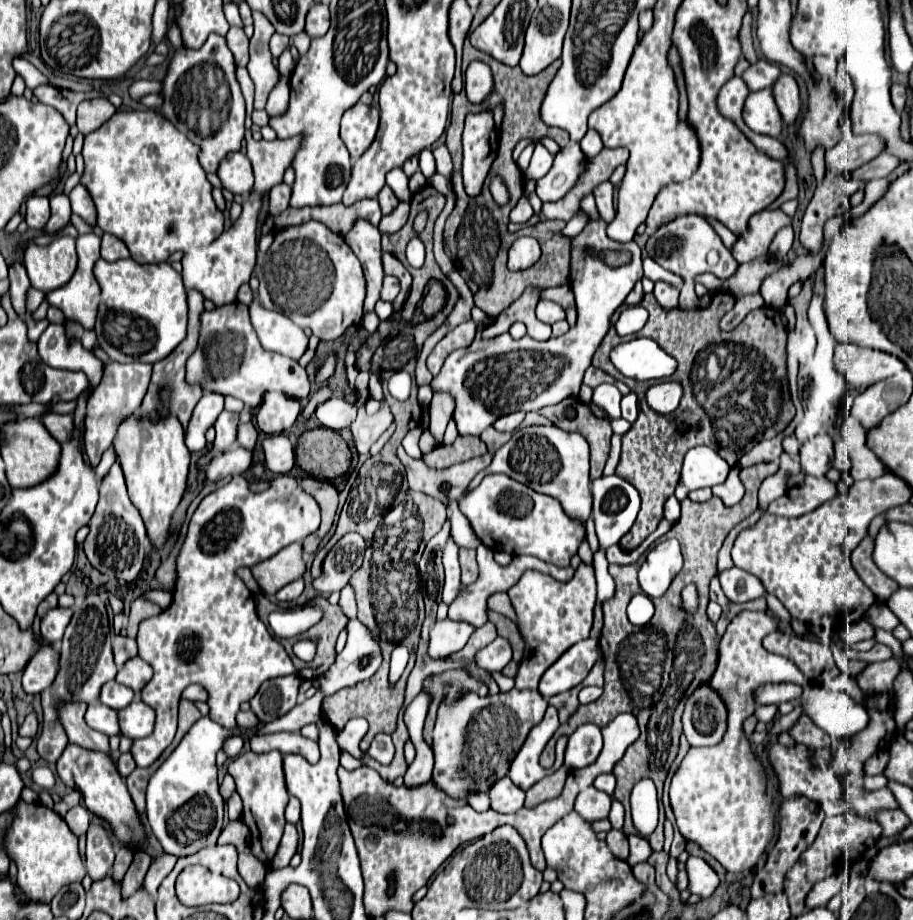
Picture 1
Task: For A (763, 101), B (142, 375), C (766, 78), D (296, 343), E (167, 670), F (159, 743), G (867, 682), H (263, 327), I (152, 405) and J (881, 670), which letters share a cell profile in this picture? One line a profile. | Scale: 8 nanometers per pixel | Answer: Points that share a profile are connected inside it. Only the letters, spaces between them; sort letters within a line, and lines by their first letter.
A
B
C
D H
E F
G J
I

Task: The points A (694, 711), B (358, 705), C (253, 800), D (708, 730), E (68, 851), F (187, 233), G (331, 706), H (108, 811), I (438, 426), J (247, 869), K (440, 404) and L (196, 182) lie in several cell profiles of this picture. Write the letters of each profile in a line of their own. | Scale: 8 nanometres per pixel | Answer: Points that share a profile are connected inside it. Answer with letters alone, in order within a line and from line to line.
A D
B G
C
E
F L
H
I K
J

